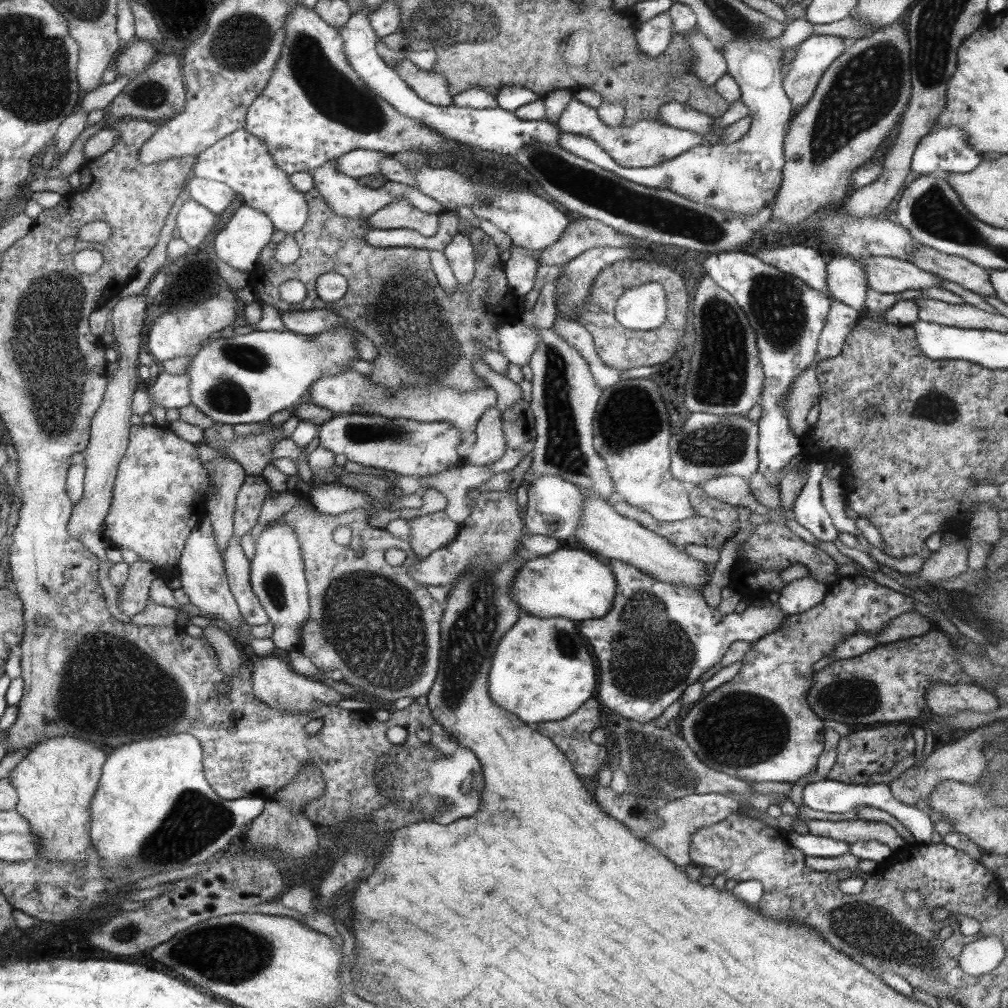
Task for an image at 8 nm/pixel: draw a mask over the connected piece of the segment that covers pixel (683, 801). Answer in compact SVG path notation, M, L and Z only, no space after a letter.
M718 793L710 794L689 794L682 798L677 798L666 802L657 809L658 816L662 820L662 825L654 827L648 835L642 837L645 842L658 848L674 862L678 867L684 869L691 864L689 848L691 847L692 835L700 830L700 827L720 823L728 819L731 814L741 812L741 804L738 800Z

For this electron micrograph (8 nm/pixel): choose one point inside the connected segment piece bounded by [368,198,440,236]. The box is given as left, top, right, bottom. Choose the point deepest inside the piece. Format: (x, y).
(399, 214)

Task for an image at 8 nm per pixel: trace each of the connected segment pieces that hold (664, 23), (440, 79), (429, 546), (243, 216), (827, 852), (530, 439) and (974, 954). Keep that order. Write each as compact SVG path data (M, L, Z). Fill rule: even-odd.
M669 11L662 12L638 26L638 46L644 54L654 56L654 58L665 52L672 37L672 18Z
M408 58L402 59L398 65L391 68L402 76L405 83L409 84L422 100L438 106L452 105L452 95L446 88L448 86L446 76L418 69L407 60Z
M445 512L418 515L407 522L410 526L409 544L420 559L440 548L448 547L460 530L460 525Z
M246 203L236 210L224 229L220 231L214 239L214 247L218 258L232 268L239 271L251 273L255 270L258 257L261 255L262 249L272 241L274 234L274 224L270 221L270 216Z
M786 831L790 844L798 847L804 856L816 856L816 858L836 858L848 854L849 844L844 841L834 840L828 837L813 834L801 834L796 831Z
M519 400L508 410L501 412L502 433L507 448L520 450L522 456L532 452L536 442L536 429L534 429L535 416L530 403Z
M988 935L970 944L964 945L958 960L960 968L970 976L980 976L992 972L1006 956L1006 947L1002 937Z

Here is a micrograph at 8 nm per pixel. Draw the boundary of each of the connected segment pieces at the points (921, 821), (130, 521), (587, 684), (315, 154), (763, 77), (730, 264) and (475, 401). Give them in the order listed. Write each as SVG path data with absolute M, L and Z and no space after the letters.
M814 780L808 783L803 789L804 805L815 811L822 812L856 812L856 816L860 820L874 820L874 822L887 822L890 824L905 844L909 844L914 840L930 845L932 842L932 834L934 834L934 823L930 820L929 814L922 810L918 810L915 806L903 804L894 798L892 790L890 790L889 782L875 780L864 785L851 785L838 782L836 780Z
M133 426L131 445L114 490L114 504L104 526L105 538L120 548L134 550L146 562L154 562L165 578L175 574L193 529L205 518L209 476L197 445L182 439L168 426Z
M524 610L522 620L502 638L494 656L494 672L489 674L490 698L522 716L529 726L568 718L592 699L596 684L596 664L576 622L566 617L538 618Z
M301 2L286 17L286 40L281 58L265 90L254 99L253 106L249 108L245 129L268 146L268 152L274 158L276 166L289 175L296 172L311 172L322 167L322 164L356 149L394 155L406 150L432 153L443 150L470 151L472 147L458 140L444 138L442 134L424 126L422 122L402 116L392 104L376 96L346 61L345 40L341 33L322 20L314 9L304 7Z
M798 17L788 22L784 33L780 37L776 37L776 39L756 41L754 43L726 41L721 53L727 63L727 74L732 76L739 84L741 101L749 108L749 115L753 121L748 134L742 136L742 139L734 142L734 144L716 143L710 145L702 143L698 147L690 148L688 152L677 156L676 159L670 159L660 165L644 168L623 167L597 141L591 141L578 133L560 131L558 145L568 152L598 165L600 168L616 173L616 175L624 177L626 180L634 181L634 184L646 185L648 188L668 188L682 197L686 197L686 200L702 203L702 205L712 205L712 207L722 212L732 211L738 213L738 215L756 213L766 207L766 205L775 202L777 191L781 190L785 168L785 133L788 123L795 113L793 102L785 92L785 68L783 67L782 54L786 50L790 50L790 48L798 48L812 34L814 34L814 24L808 22L804 17Z
M712 253L704 262L704 268L707 276L736 298L757 332L758 357L765 371L765 388L762 388L760 402L762 415L757 423L759 471L769 480L770 486L778 488L776 473L788 465L794 456L806 453L805 441L790 430L788 416L779 406L779 401L785 396L794 377L816 365L818 343L828 323L833 301L798 277L781 272L774 265L765 264L749 253Z
M342 369L336 375L320 375L310 387L310 400L315 406L334 412L336 415L368 414L370 416L384 416L384 418L408 418L416 422L450 422L460 430L462 443L458 443L458 457L466 457L468 451L476 442L475 428L480 416L489 407L497 404L497 392L489 387L470 390L470 392L456 392L450 386L426 386L426 388L404 388L397 396L388 397L388 386L374 384L368 376L364 376L352 369Z

